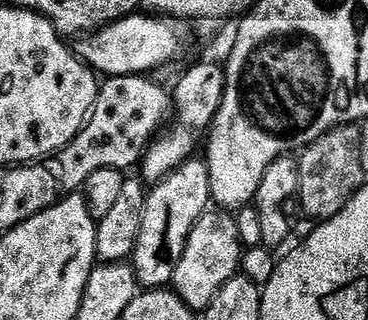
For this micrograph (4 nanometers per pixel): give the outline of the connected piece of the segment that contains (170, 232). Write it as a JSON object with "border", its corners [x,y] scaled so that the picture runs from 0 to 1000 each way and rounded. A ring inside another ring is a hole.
{"border":[[[522,497],[481,522],[448,563],[408,581],[394,659],[383,672],[383,734],[372,734],[372,759],[361,794],[367,869],[391,906],[438,903],[462,894],[476,875],[481,822],[492,822],[492,797],[503,797],[503,759],[524,722],[524,709],[565,663],[573,625],[573,563],[560,500]]]}

